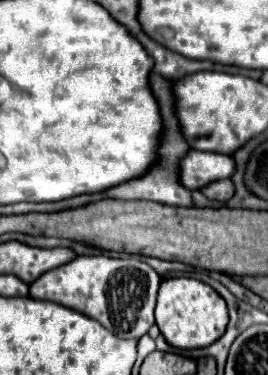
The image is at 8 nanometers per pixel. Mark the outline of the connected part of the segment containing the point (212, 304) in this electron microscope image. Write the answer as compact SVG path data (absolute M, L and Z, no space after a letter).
M168 277L162 281L158 291L156 325L172 347L200 349L220 339L226 331L228 309L224 299L210 285L192 277Z

